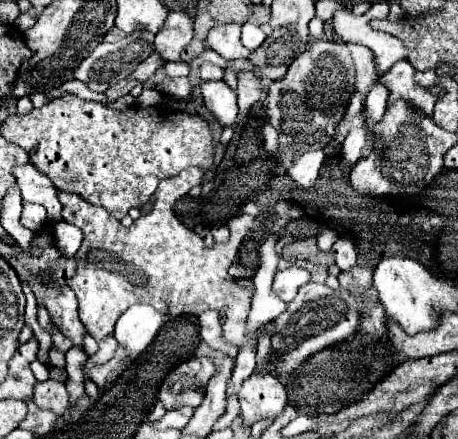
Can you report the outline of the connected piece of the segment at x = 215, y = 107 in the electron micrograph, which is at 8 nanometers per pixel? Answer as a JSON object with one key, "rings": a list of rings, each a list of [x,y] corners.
{"rings":[[[221,80],[221,82],[201,82],[201,92],[205,98],[207,110],[219,120],[223,128],[233,126],[237,120],[237,96],[235,92]]]}

